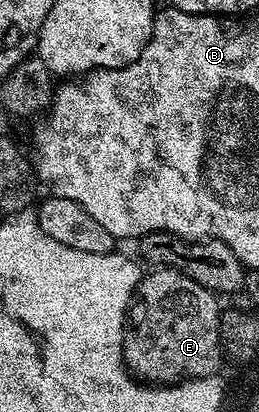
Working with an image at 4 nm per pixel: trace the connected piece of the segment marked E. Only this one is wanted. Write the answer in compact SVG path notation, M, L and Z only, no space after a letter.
M154 268L138 283L131 301L128 321L122 336L122 358L135 378L146 384L177 384L187 381L187 374L202 374L217 365L217 338L215 337L215 305L220 301L204 284L196 284L178 270Z

